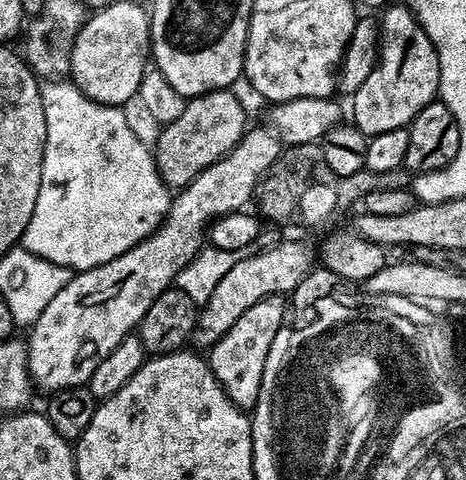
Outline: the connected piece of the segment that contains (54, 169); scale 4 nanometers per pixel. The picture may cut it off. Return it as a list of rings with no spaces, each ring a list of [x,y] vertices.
[[[46,80],[41,87],[46,139],[40,168],[40,196],[36,196],[36,208],[32,208],[32,220],[24,228],[20,246],[71,272],[91,270],[108,260],[116,260],[116,256],[154,233],[170,210],[172,191],[158,174],[153,149],[138,139],[123,107],[100,104],[84,96],[69,80]]]

